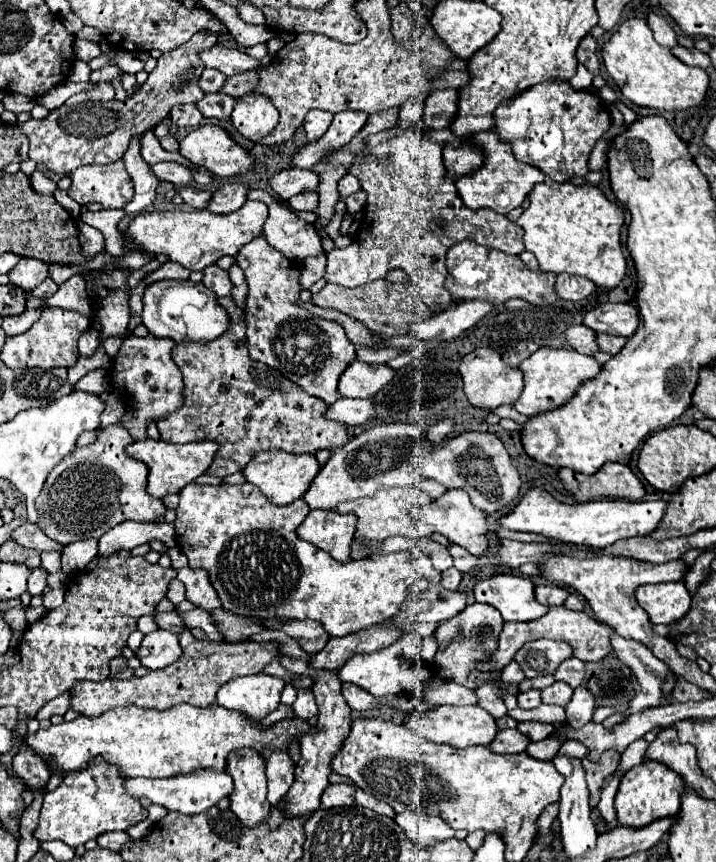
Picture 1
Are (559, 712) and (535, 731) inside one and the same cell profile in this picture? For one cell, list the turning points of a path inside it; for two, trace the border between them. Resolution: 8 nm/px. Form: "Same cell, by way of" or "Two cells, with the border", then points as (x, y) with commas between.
Two cells, with the border (519, 722), (546, 722), (546, 724), (551, 724), (554, 726)

